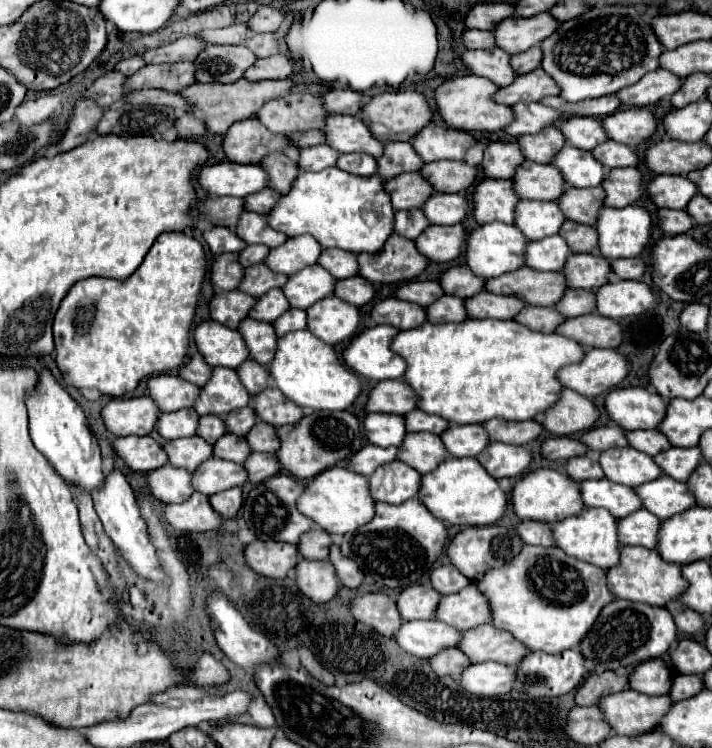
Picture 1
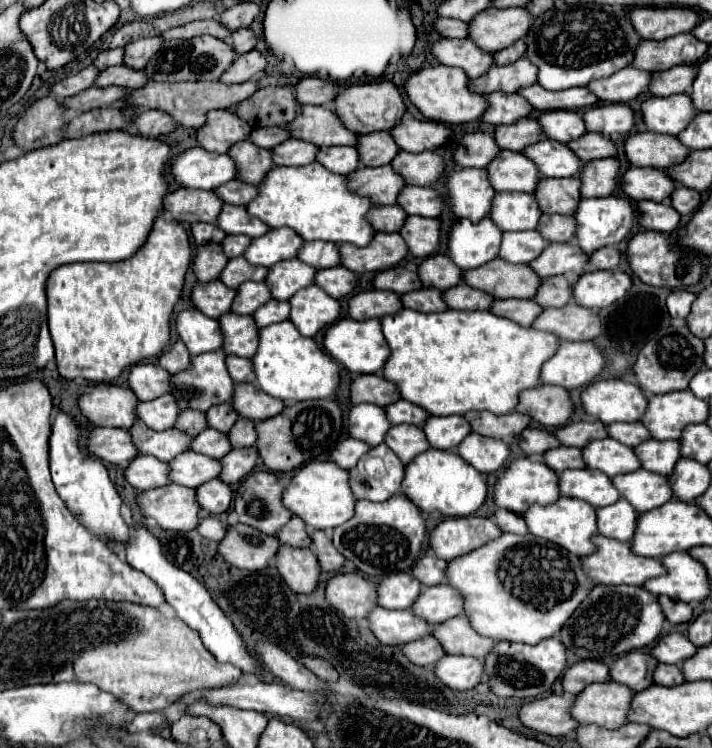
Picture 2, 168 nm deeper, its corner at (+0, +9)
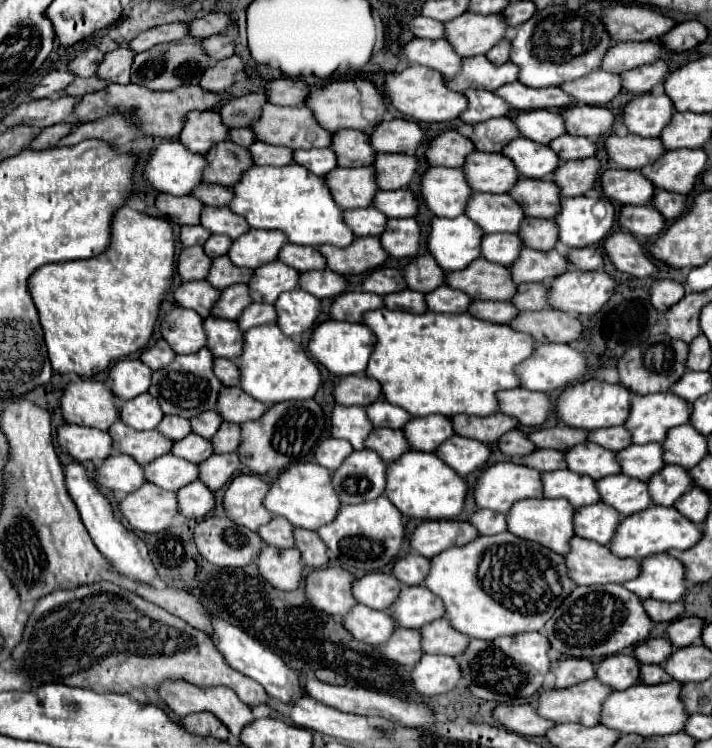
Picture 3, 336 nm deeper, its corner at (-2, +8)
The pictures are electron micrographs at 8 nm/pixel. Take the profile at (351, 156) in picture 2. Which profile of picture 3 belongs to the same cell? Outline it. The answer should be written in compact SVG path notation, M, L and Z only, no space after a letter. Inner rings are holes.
M311 148L311 150L295 150L293 160L307 168L315 176L325 176L329 170L337 166L337 158L331 148Z

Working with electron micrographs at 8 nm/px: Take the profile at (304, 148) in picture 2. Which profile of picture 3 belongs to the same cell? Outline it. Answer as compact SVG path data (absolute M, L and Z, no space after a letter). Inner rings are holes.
M253 142L249 146L249 154L253 158L253 162L257 166L287 166L291 164L291 148L283 148L283 146L271 146L265 142Z

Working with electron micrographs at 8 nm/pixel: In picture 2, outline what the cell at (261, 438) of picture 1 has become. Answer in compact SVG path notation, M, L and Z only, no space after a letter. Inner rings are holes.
M239 417L229 431L229 439L233 441L233 447L253 447L257 443L255 421Z

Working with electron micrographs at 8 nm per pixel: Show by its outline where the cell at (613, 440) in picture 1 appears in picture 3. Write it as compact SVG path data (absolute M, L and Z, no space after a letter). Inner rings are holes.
M555 426L547 430L537 430L527 436L537 448L553 448L553 450L569 450L575 444L587 440L587 432L583 430L569 430L567 426Z

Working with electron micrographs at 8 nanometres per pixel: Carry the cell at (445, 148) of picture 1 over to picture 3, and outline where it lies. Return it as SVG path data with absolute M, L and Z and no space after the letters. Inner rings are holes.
M397 118L379 122L369 130L369 144L375 152L415 152L423 140L423 132L415 122Z

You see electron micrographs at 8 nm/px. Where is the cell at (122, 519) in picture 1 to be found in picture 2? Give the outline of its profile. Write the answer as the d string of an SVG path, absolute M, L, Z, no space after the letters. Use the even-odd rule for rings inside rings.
M133 521L133 525L131 525L129 541L125 543L125 559L129 561L129 565L133 569L145 573L149 579L155 581L155 585L163 591L165 601L175 609L175 615L179 619L183 619L191 629L199 631L205 647L217 657L217 661L233 663L243 673L259 673L257 661L253 657L249 657L249 651L245 649L241 637L237 635L237 631L233 627L233 623L217 607L217 603L211 599L207 589L193 575L189 575L187 571L183 571L183 569L179 569L179 567L175 567L173 563L167 561L167 557L163 555L159 539L145 525L141 525L141 521Z

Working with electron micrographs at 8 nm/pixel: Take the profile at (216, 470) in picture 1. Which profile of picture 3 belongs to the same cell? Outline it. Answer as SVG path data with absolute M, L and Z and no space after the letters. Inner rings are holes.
M163 454L155 458L155 462L149 462L147 466L143 466L143 474L147 482L173 492L183 488L187 482L197 480L199 476L195 464L175 458L173 454Z

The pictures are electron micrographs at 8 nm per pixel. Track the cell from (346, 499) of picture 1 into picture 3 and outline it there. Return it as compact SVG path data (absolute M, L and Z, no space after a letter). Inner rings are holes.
M297 462L279 474L279 478L269 486L263 506L273 516L287 518L295 528L319 530L319 526L331 522L335 512L339 512L339 498L335 498L335 490L331 490L331 472L323 470L323 466L313 462Z

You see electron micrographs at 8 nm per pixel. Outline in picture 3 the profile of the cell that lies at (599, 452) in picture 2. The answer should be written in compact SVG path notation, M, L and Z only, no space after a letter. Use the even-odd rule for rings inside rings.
M583 442L565 452L565 462L571 472L587 474L593 480L605 478L609 474L619 474L619 464L615 462L615 452L603 450L593 442Z

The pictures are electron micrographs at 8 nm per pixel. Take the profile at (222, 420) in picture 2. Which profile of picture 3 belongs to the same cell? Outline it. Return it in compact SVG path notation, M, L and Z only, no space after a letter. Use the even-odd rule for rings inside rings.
M211 410L211 412L205 412L205 414L199 414L199 416L191 418L189 422L191 422L191 432L193 434L199 434L203 438L211 438L219 430L223 420L219 420L219 414L215 414L215 410Z

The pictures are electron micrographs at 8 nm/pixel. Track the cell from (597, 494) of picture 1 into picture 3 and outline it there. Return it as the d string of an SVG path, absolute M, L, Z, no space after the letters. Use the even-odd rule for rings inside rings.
M571 470L543 472L541 482L543 482L543 498L565 498L575 508L599 502L595 480L575 474Z

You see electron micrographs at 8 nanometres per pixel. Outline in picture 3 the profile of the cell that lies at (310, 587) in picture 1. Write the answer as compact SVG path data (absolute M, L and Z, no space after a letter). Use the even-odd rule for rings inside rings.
M263 546L255 564L261 576L277 590L295 590L303 580L303 562L295 548L281 550Z

